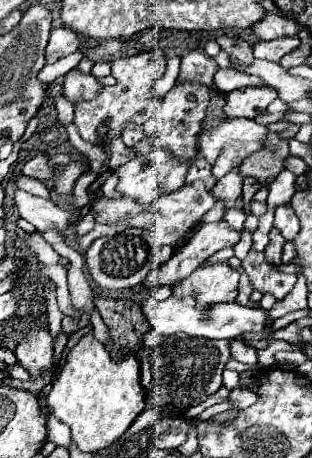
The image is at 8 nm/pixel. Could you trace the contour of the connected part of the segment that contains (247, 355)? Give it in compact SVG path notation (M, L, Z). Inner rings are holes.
M233 341L233 343L231 343L231 357L233 357L235 361L245 363L245 365L255 365L255 363L257 363L255 349L243 345L241 341Z

